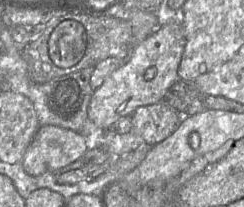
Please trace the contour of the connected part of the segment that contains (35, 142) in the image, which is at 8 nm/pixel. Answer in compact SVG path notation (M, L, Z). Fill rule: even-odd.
M39 125L21 164L30 175L52 173L81 159L86 151L86 143L78 131L55 125Z

